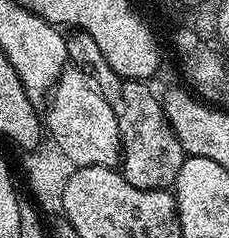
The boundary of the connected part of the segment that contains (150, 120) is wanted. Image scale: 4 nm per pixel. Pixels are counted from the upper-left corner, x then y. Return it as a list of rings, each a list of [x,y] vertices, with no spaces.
[[[84,29],[68,32],[66,39],[68,62],[87,74],[116,115],[122,145],[123,178],[133,183],[133,187],[170,190],[181,171],[185,154],[177,135],[173,135],[173,127],[167,122],[162,100],[157,93],[155,97],[147,81],[134,81],[117,75],[117,71],[105,63],[105,55],[101,55],[101,47],[97,47],[93,35]]]

